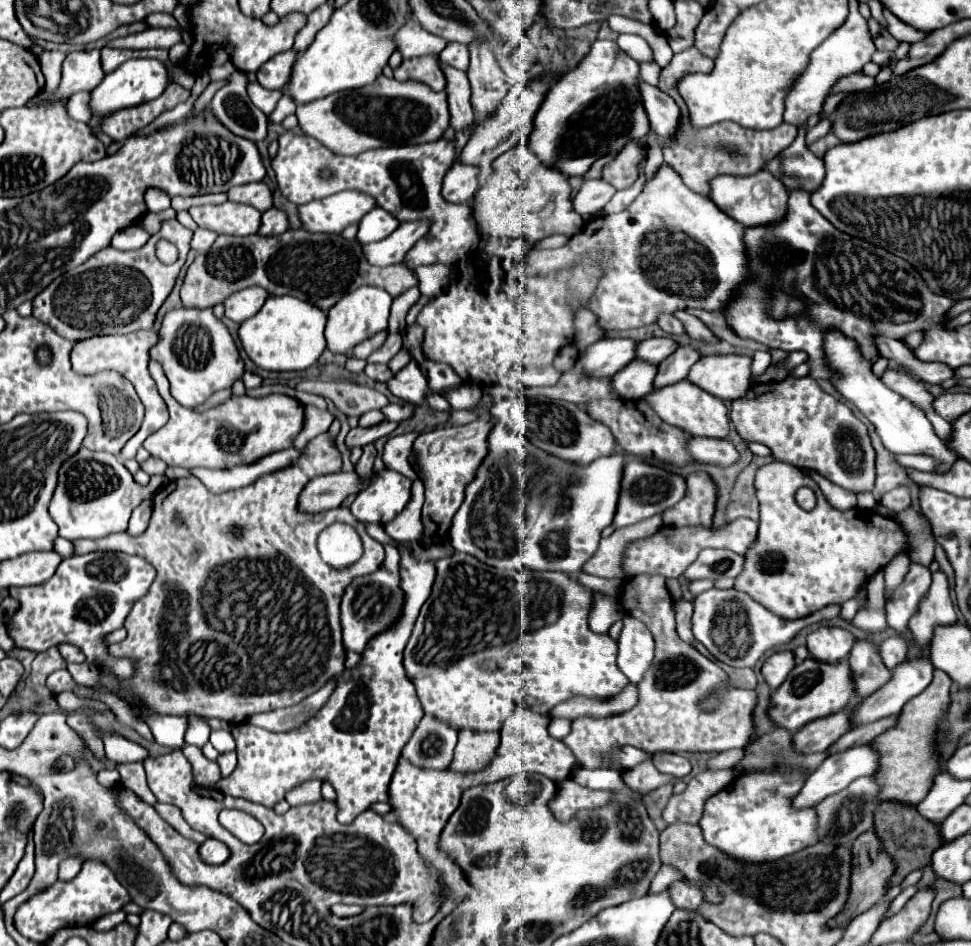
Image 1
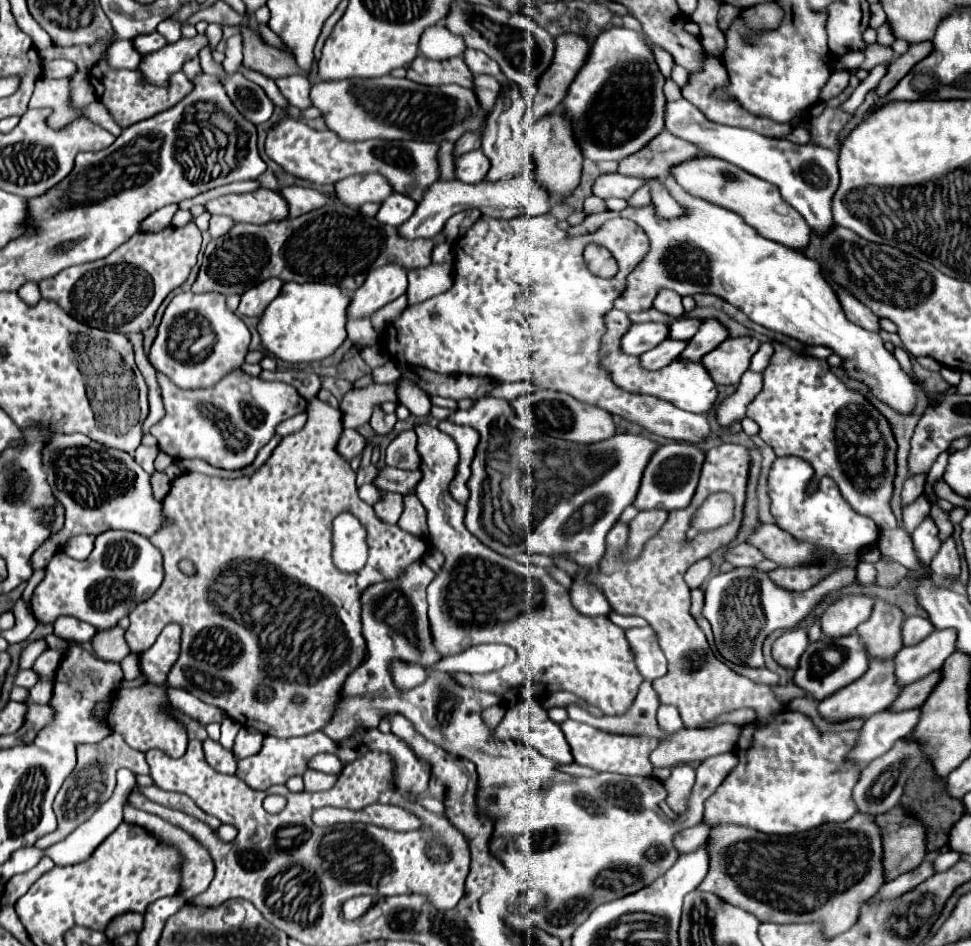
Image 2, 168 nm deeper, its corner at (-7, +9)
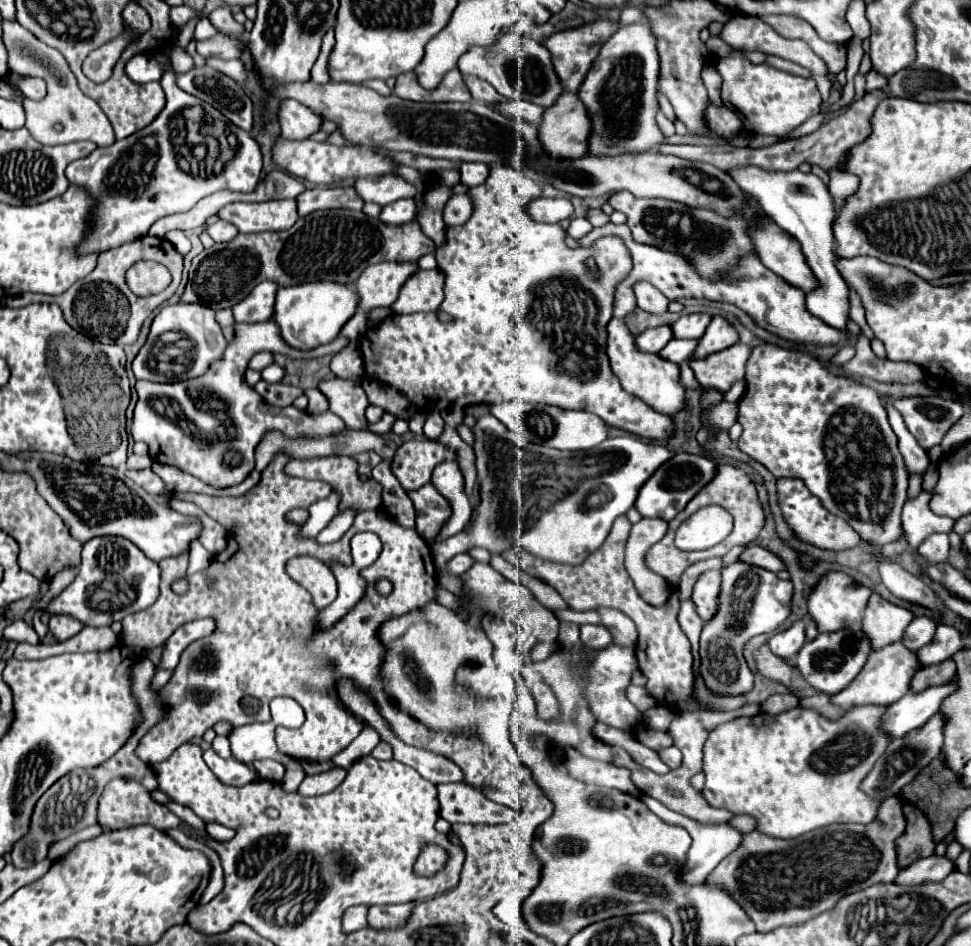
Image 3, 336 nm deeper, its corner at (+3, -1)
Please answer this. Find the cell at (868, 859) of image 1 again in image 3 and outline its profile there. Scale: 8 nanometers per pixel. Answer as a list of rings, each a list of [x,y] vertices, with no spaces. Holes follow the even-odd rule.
[[[903,803],[903,815],[907,819],[907,829],[895,841],[897,863],[901,869],[909,867],[919,859],[931,857],[935,851],[931,827],[925,815],[921,815],[921,811],[917,811],[917,807],[913,807],[911,803]]]

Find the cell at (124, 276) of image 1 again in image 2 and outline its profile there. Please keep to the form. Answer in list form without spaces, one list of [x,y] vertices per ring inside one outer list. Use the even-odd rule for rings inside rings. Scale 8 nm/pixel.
[[[189,223],[187,227],[167,227],[161,233],[137,233],[131,237],[127,243],[117,247],[109,257],[93,261],[93,263],[83,263],[75,265],[69,269],[63,269],[55,277],[47,277],[39,281],[41,297],[57,301],[71,317],[81,321],[87,327],[97,327],[97,329],[107,329],[115,333],[143,333],[151,323],[153,317],[163,303],[163,299],[177,289],[179,285],[185,283],[189,277],[197,253],[201,247],[201,231],[197,229],[195,223]]]

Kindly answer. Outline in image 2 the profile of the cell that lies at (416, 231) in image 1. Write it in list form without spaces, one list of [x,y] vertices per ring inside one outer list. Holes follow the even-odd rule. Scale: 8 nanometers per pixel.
[[[509,179],[509,181],[495,181],[495,183],[461,183],[461,181],[435,181],[425,193],[421,203],[417,205],[415,213],[411,219],[407,219],[401,227],[399,233],[405,239],[435,239],[441,229],[445,227],[447,219],[453,217],[459,211],[469,211],[469,209],[479,209],[483,215],[495,217],[495,219],[511,219],[517,215],[543,215],[549,213],[551,209],[551,197],[547,195],[547,189],[543,189],[535,179]]]

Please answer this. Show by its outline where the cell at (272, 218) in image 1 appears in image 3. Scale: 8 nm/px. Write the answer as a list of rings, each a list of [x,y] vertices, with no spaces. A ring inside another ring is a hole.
[[[339,187],[339,189],[311,189],[311,191],[303,191],[297,197],[297,211],[299,217],[305,217],[313,211],[319,209],[353,209],[353,211],[361,211],[363,201],[357,199],[357,193],[353,191],[353,187]]]

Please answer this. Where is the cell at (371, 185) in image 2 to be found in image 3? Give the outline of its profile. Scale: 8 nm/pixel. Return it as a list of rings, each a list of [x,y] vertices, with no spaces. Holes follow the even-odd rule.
[[[385,175],[385,177],[365,177],[355,181],[355,191],[365,203],[377,203],[387,205],[403,197],[413,197],[417,189],[409,185],[405,179],[397,175]]]

